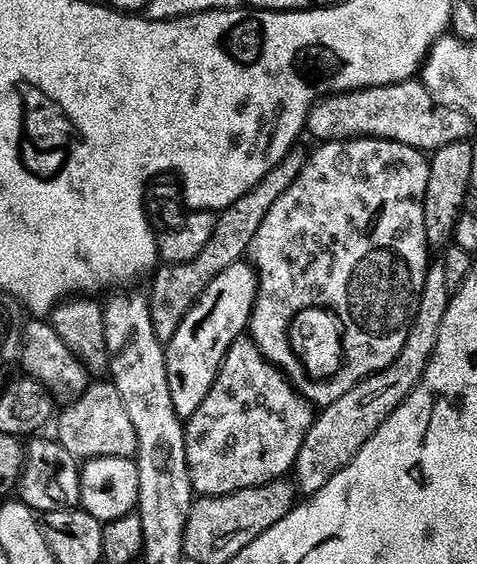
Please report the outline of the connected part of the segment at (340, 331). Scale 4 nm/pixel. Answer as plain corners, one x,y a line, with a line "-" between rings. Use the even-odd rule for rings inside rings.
353,137
347,141
328,141
317,147
320,148
309,154
308,164
302,169
298,181
294,181
294,185
290,185
290,189
286,189
278,201
274,201
270,213
266,213
266,221
262,221
258,233
254,233
250,259
258,276
258,286
256,304
252,309
250,338
261,355
277,370
284,372
300,398
307,400
313,408
323,409
346,397
346,393
350,393
350,389
354,389
363,379
386,370
398,357
398,353
402,353
402,345
406,343
407,333
410,332
419,307
419,297
426,284
430,264
430,244
426,237
424,216
426,185
430,181
430,159
423,151
415,151
401,143
391,143
388,139

